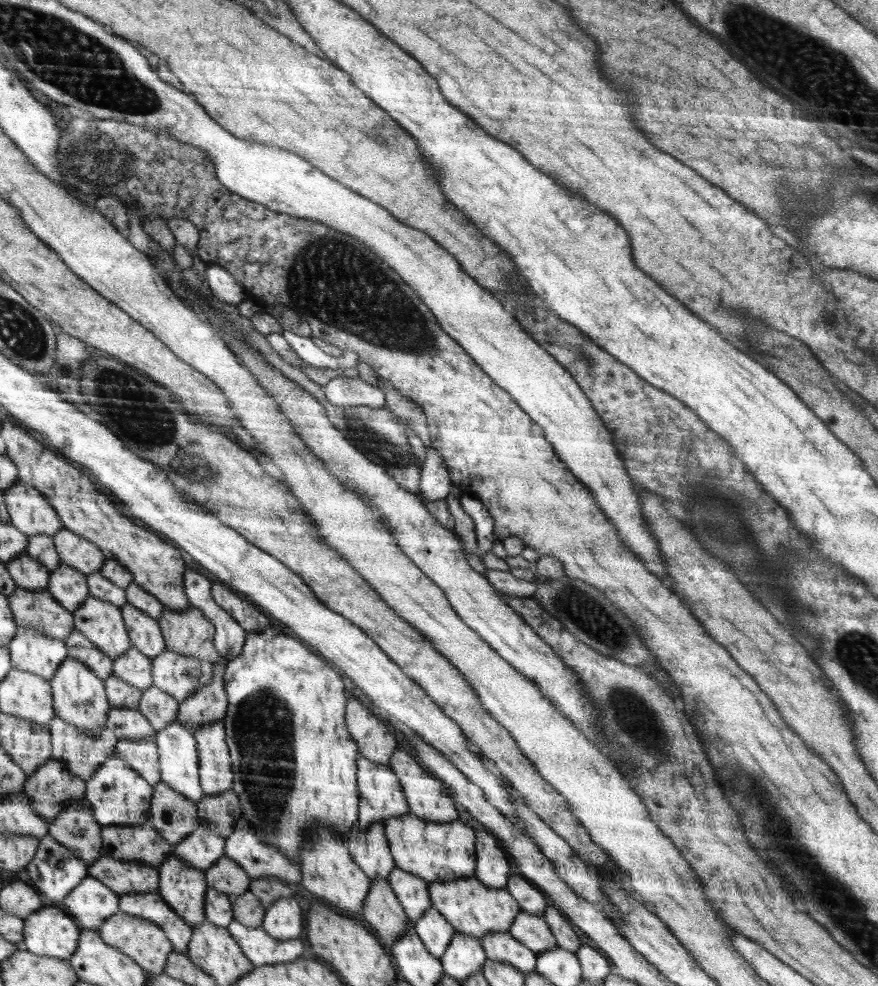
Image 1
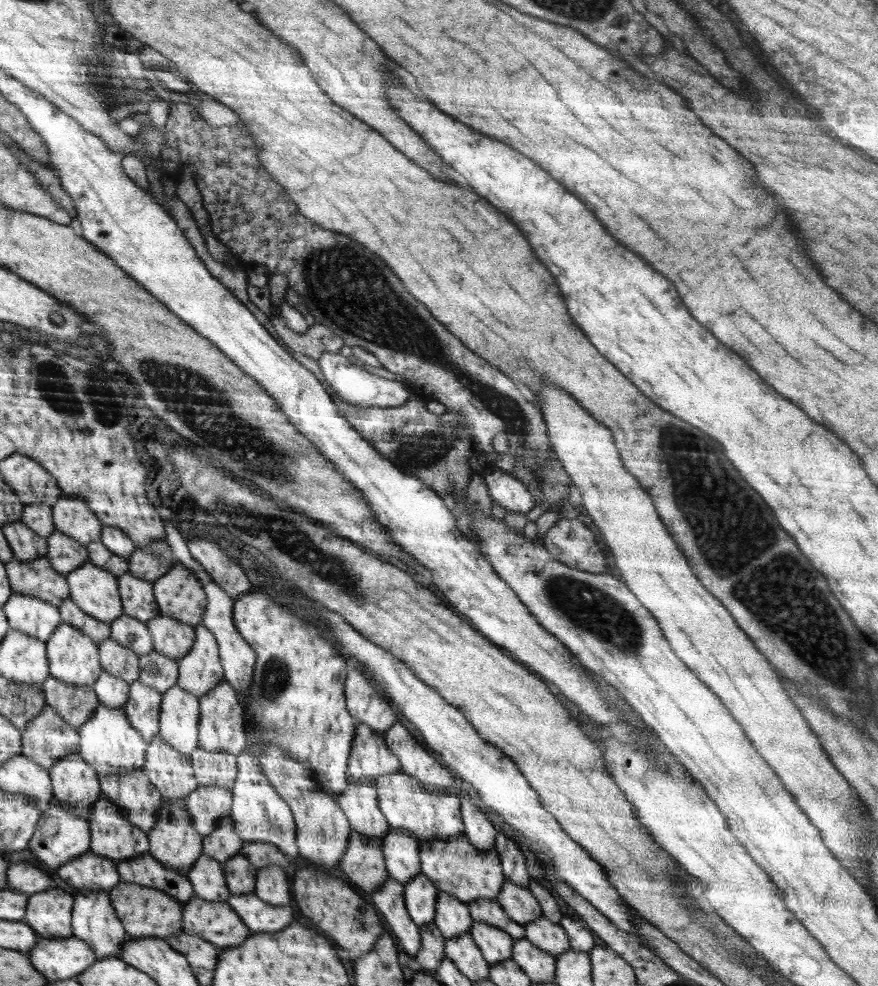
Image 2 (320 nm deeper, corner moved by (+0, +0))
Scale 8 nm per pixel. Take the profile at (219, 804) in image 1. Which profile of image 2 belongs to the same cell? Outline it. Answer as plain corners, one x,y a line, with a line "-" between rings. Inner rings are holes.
197,748
189,758
198,785
218,785
231,790
238,772
236,757
229,752
209,753

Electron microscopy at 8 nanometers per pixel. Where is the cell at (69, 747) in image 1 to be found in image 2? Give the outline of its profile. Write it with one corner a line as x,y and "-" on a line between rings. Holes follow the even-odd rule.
48,676
41,687
46,694
47,706
53,708
68,724
78,730
94,716
100,707
99,697
91,687
66,684

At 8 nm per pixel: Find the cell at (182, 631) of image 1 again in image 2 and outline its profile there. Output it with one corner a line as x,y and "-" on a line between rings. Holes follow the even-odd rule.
175,562
168,572
160,576
160,580
154,584
155,601
159,603
160,613
183,621
184,624
197,627
202,623
207,608
207,594
203,584
191,569
184,567
180,562

